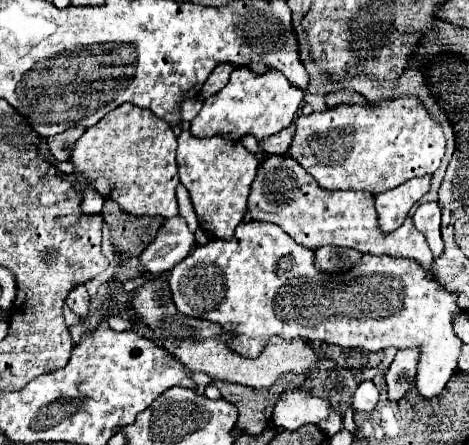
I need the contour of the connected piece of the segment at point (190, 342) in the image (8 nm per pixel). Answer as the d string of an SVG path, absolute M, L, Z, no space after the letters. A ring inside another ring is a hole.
M146 275L146 277L150 279L150 283L144 283L140 285L140 289L134 291L130 305L140 315L140 319L150 327L150 331L154 331L156 339L160 339L164 345L170 343L170 353L186 369L204 371L212 379L240 383L240 385L254 387L254 389L272 387L282 373L302 373L306 377L314 373L318 365L318 355L312 351L312 347L306 341L298 337L290 341L282 337L272 337L258 359L244 359L228 351L228 337L218 323L186 317L186 315L180 315L180 311L176 311L166 275L154 275L154 277Z

